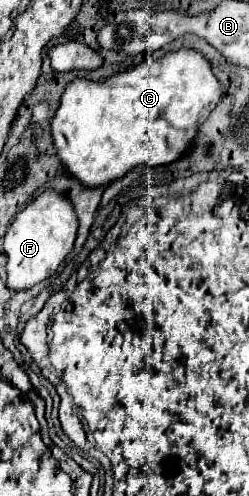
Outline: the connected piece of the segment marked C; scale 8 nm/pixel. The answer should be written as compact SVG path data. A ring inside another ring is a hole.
M179 49L155 61L147 57L141 65L105 81L71 81L61 97L59 109L51 117L53 145L57 149L57 157L73 177L87 187L105 187L141 163L167 165L177 161L187 151L199 131L199 125L209 117L219 99L221 83L201 53Z

